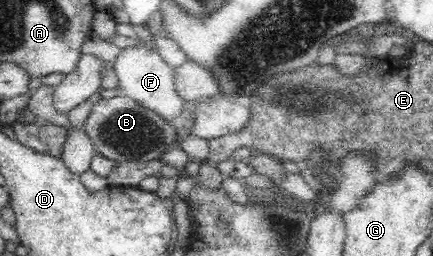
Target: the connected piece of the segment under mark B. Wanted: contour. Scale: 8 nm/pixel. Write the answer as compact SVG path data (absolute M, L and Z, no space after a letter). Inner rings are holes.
M118 93L115 97L100 98L91 109L84 126L96 154L116 161L152 161L174 149L182 133L154 110L142 107L137 101Z

